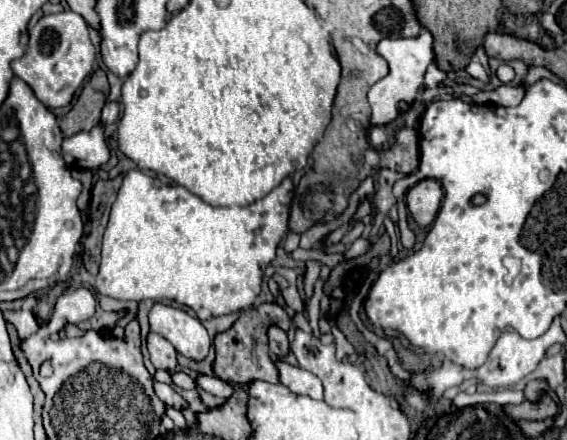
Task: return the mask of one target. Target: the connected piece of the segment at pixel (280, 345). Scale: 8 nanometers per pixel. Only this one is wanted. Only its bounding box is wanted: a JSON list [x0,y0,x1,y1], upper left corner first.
[269,327,289,359]

